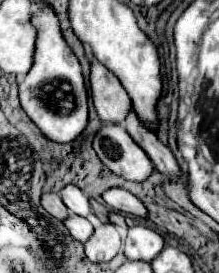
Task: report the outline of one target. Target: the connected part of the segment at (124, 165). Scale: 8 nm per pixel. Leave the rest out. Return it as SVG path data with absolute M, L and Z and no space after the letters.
M102 125L94 137L94 151L112 173L126 181L142 183L154 171L150 157L122 125Z

